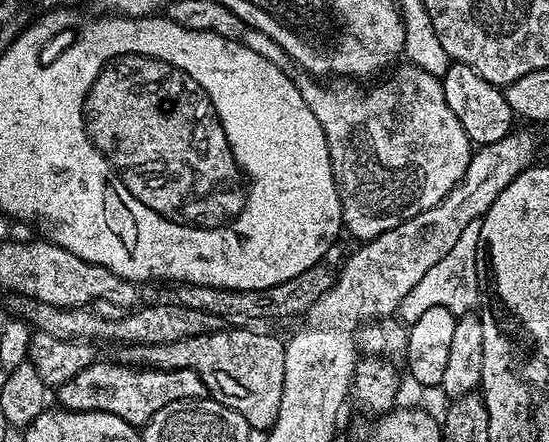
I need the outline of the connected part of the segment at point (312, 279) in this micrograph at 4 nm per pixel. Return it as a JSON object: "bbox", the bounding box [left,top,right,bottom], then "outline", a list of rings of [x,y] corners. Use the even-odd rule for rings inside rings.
{"bbox":[171,262,334,322],"outline":[[[321,262],[310,266],[298,274],[298,278],[290,278],[278,286],[259,288],[258,290],[234,290],[233,288],[214,288],[198,286],[197,284],[178,284],[171,290],[171,303],[202,310],[206,314],[214,314],[221,322],[252,322],[248,320],[284,320],[287,316],[307,313],[308,308],[316,299],[330,290],[334,281],[334,272],[327,268],[327,263]]]}

